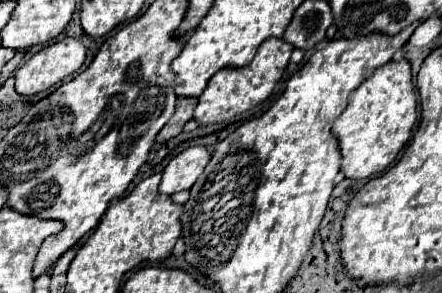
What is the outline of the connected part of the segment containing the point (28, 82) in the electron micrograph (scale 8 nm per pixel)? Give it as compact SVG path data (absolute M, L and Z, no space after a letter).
M66 37L38 51L16 71L16 91L36 95L74 75L86 59L86 49L78 39Z

